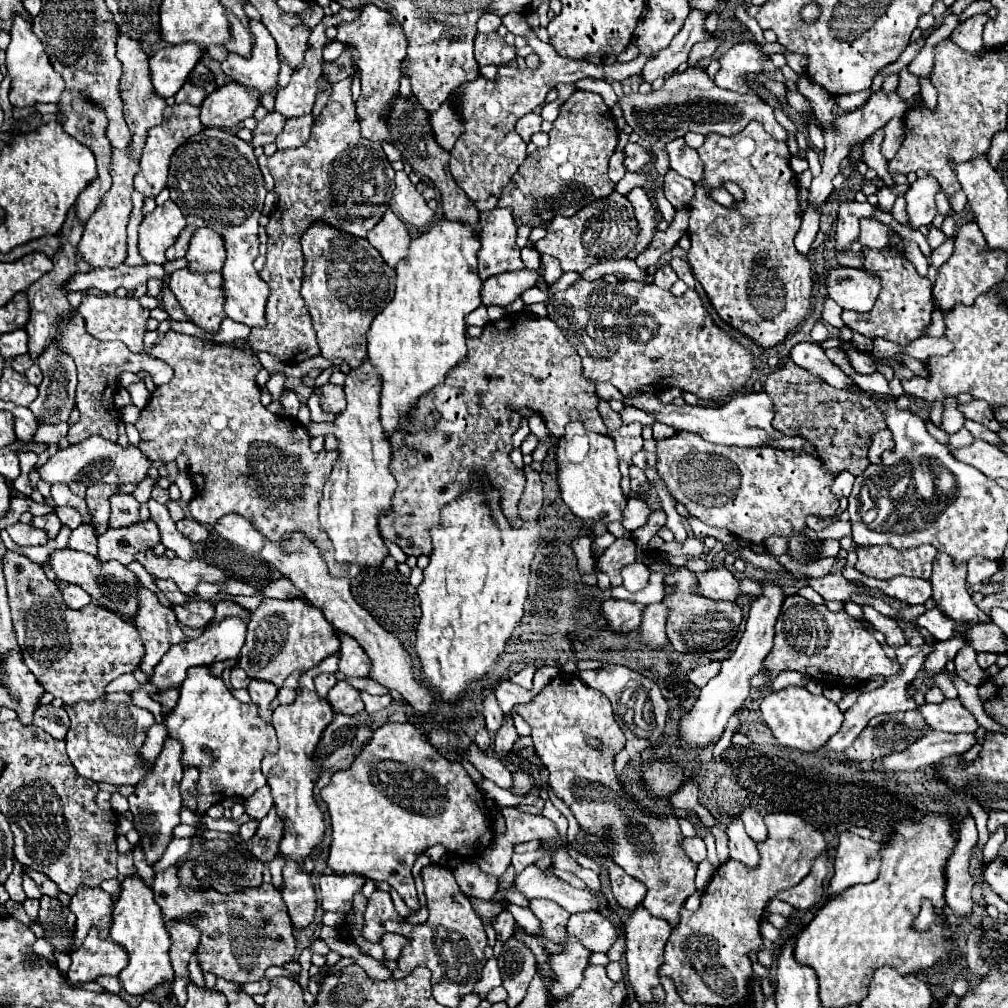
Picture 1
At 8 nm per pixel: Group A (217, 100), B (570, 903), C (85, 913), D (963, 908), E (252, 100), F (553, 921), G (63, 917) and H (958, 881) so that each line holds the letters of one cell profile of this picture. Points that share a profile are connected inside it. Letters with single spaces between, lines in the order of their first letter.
A E
B
C
D H
F
G

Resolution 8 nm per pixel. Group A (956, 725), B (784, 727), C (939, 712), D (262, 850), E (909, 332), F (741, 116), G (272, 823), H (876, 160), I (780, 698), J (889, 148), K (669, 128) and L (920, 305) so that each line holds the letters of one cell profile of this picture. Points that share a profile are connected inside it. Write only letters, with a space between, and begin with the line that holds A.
A C
B I
D G
E L
F K
H
J

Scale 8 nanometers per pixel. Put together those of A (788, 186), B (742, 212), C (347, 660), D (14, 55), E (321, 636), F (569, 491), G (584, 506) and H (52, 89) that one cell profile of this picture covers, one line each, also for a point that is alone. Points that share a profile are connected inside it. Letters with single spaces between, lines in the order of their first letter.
A B
C
D H
E
F G

